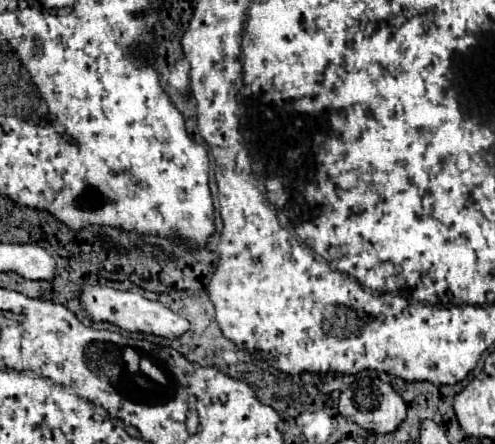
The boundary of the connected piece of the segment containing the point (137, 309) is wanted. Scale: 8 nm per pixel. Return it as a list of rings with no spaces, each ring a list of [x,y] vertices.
[[[84,286],[80,292],[80,300],[82,300],[86,314],[92,320],[96,320],[96,322],[106,320],[128,332],[148,332],[148,334],[156,334],[156,336],[164,336],[164,338],[178,338],[190,328],[190,322],[186,318],[172,312],[162,302],[148,300],[136,292],[122,292],[122,290],[114,290],[114,288],[106,288],[106,286]]]

